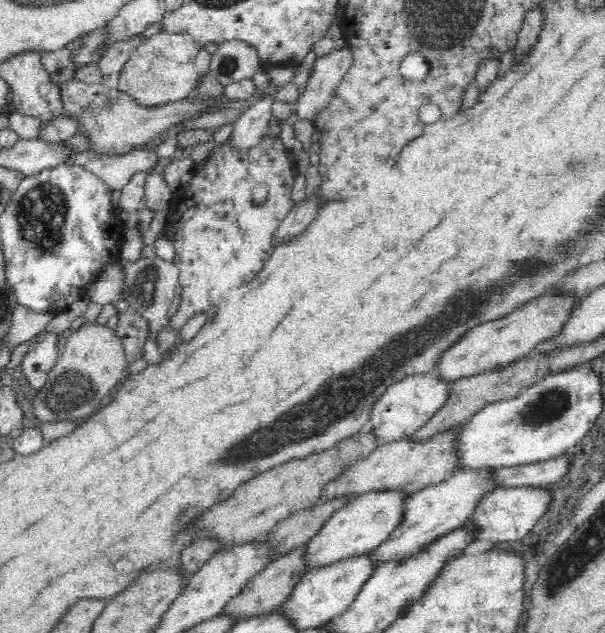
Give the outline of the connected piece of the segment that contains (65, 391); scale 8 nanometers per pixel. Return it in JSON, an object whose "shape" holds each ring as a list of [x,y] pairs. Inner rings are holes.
{"shape":[[[95,321],[85,323],[68,336],[49,380],[33,399],[32,412],[40,424],[61,421],[82,424],[111,399],[122,384],[126,370],[128,364],[124,345],[114,330],[108,326],[99,326]]]}

